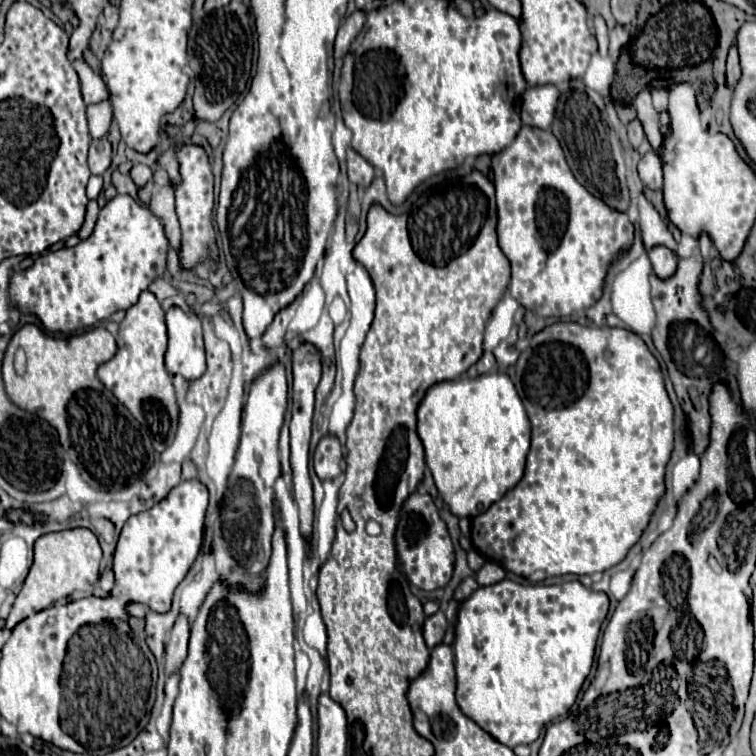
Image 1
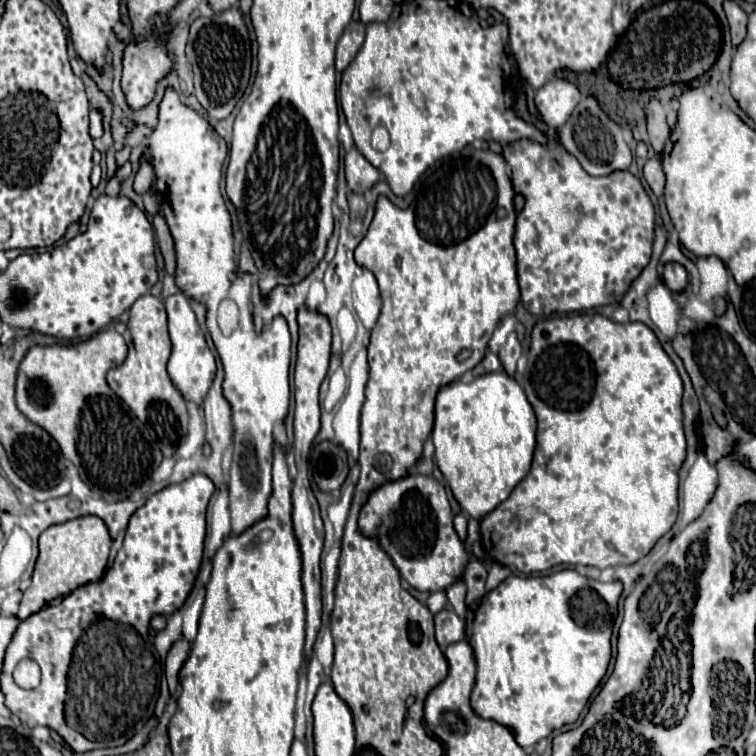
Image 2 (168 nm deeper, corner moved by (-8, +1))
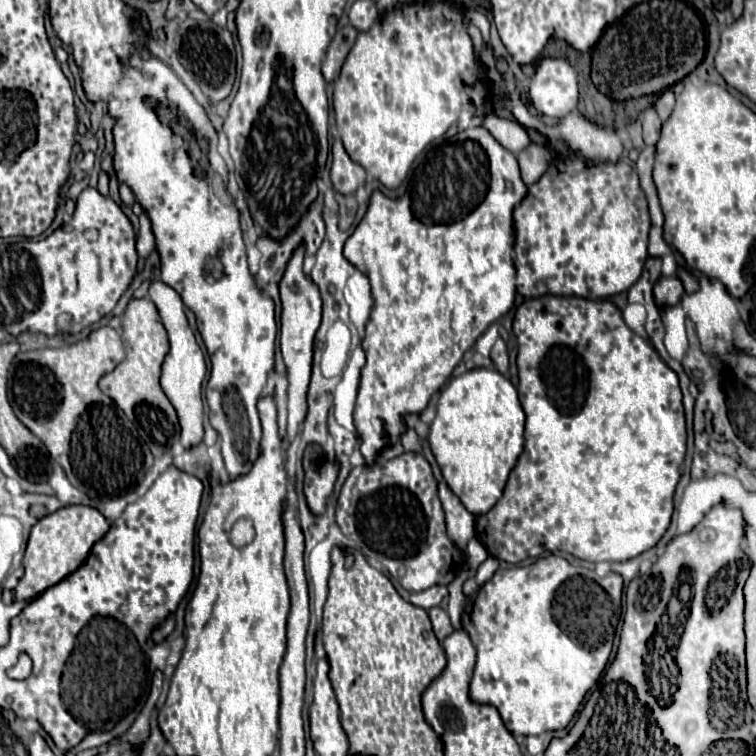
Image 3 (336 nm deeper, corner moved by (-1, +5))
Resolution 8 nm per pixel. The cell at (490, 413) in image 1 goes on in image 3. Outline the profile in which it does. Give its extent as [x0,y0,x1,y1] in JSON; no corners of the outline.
[429,368,525,514]

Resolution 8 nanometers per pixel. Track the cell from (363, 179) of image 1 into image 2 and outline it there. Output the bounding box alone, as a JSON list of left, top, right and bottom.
[344,148,380,194]

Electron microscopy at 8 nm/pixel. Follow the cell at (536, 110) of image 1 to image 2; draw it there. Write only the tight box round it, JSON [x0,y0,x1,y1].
[536,80,580,128]

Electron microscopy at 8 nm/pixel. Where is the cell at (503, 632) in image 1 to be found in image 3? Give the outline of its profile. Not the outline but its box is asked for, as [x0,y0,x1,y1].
[469,554,623,734]

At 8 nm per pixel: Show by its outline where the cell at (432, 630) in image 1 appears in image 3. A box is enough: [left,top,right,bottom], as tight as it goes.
[429,606,453,642]

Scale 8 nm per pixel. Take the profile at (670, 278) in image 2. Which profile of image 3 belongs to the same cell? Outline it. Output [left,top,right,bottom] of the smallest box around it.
[653,278,683,310]

